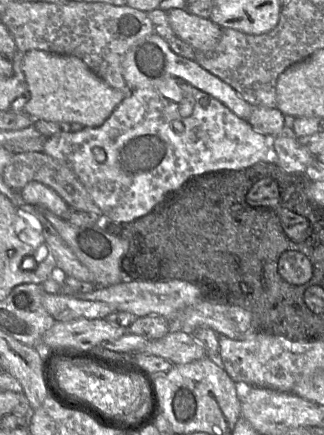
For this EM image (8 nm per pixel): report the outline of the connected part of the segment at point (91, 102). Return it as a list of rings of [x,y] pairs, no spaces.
[[[31,50],[24,55],[22,70],[31,95],[24,112],[34,120],[100,127],[125,98],[122,91],[108,85],[76,56]]]

